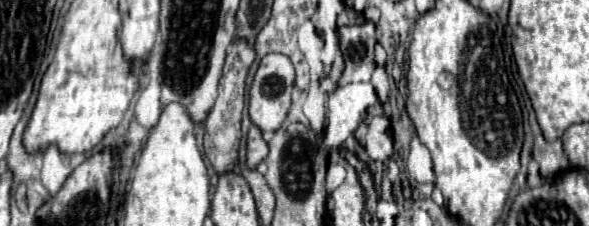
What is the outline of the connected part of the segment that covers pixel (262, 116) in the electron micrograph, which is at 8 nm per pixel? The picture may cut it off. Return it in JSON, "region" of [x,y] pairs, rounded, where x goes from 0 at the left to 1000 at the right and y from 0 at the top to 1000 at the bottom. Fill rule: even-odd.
{"region":[[[453,239],[443,265],[440,310],[433,319],[433,345],[423,398],[423,513],[436,558],[443,558],[447,584],[470,575],[487,522],[497,381],[501,381],[501,310],[497,310],[494,265],[480,239]]]}

